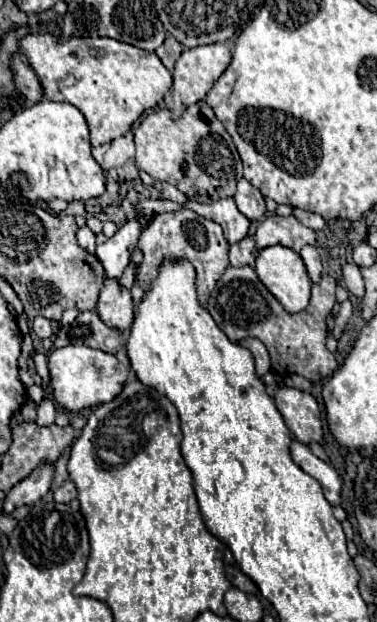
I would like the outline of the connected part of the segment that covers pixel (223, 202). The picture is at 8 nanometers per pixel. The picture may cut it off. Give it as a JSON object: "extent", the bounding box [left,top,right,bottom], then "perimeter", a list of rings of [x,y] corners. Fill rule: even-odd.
{"extent":[187,197,251,243],"perimeter":[[[231,197],[219,199],[215,203],[211,203],[211,205],[201,205],[201,203],[189,201],[187,209],[195,211],[195,213],[207,217],[207,219],[217,221],[223,227],[223,233],[225,233],[229,243],[237,243],[243,237],[247,237],[247,233],[249,233],[251,221],[237,209],[237,205],[235,205],[235,201]]]}

